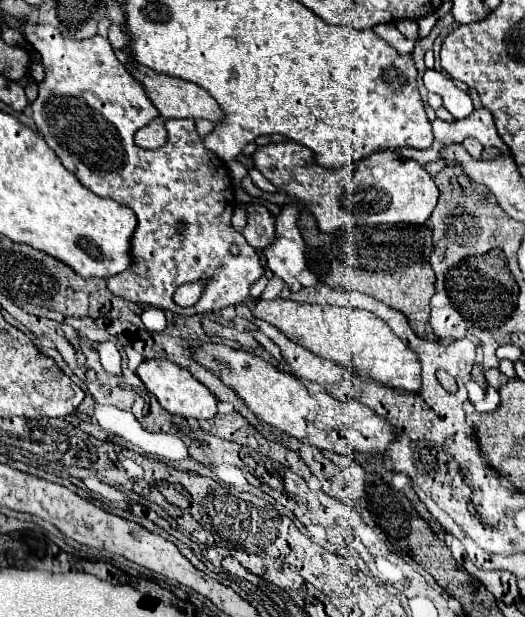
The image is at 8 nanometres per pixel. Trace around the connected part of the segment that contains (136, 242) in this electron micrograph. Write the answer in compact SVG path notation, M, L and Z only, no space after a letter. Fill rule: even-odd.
M32 22L24 24L22 34L34 46L34 50L40 52L44 64L44 80L38 84L38 98L32 102L32 118L40 136L88 190L102 198L112 198L130 206L138 216L138 228L130 246L130 268L118 276L108 278L108 290L130 302L152 304L162 310L172 310L186 316L198 312L218 312L226 306L248 300L250 288L264 274L264 268L260 266L256 250L230 224L236 206L234 186L224 162L204 148L202 138L196 134L194 120L166 120L166 130L172 138L172 144L164 146L162 152L144 152L134 144L134 134L158 118L160 112L156 106L152 106L148 94L144 94L144 86L140 86L140 82L136 82L136 78L132 78L132 74L128 74L128 70L118 62L108 38L100 34L86 40L64 38L54 26ZM180 224L186 224L186 232L180 230ZM234 244L238 246L236 256L230 252ZM200 280L206 282L200 300L190 308L178 306L174 302L174 292L178 286Z

